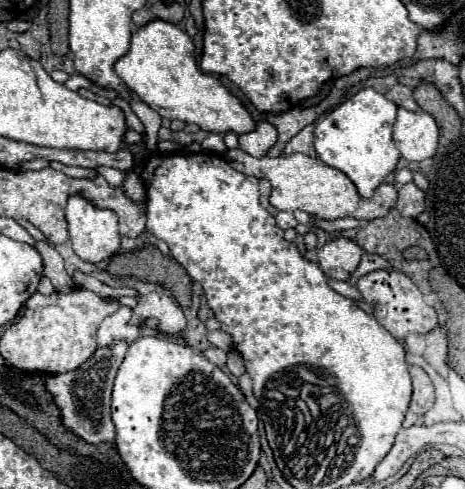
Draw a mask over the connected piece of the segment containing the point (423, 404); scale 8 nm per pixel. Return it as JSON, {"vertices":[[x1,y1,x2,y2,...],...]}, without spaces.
{"vertices":[[409,366,409,374,413,380,413,396,411,396,411,404,405,416,403,426,409,428,413,424,417,424,421,420,421,416,433,406,435,402,435,394,433,394,433,384,427,376,427,372,419,366]]}

